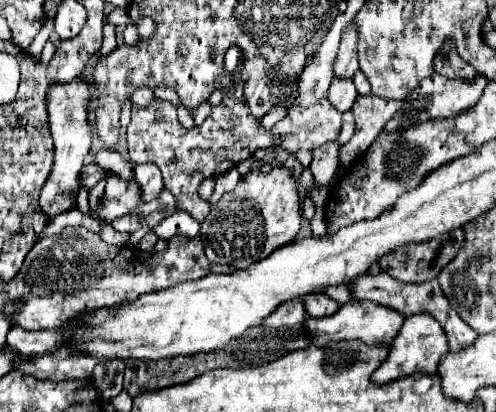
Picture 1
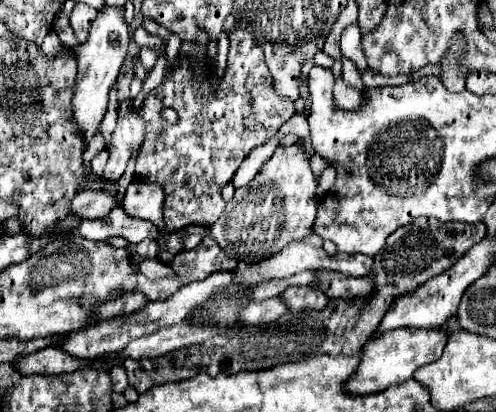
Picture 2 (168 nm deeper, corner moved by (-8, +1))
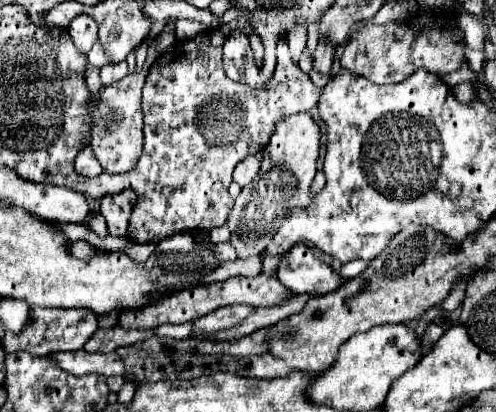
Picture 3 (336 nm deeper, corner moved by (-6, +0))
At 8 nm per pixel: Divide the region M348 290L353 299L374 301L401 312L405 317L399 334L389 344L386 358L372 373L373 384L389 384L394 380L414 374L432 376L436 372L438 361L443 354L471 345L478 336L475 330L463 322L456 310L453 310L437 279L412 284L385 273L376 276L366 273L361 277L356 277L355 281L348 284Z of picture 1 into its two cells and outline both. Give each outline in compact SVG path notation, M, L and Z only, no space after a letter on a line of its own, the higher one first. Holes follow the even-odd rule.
M366 273L361 277L356 277L355 281L348 284L348 290L350 290L353 299L374 301L401 312L404 317L420 313L431 314L444 329L448 339L449 351L457 351L471 345L478 336L475 330L472 330L466 322L463 322L456 310L453 310L448 298L445 298L444 291L441 290L437 279L428 280L421 284L412 284L408 283L408 281L400 281L385 273L377 274L376 276Z
M424 313L407 316L399 334L389 344L386 358L372 373L371 381L373 384L384 385L414 374L432 376L437 370L438 361L447 352L449 352L448 339L436 318Z

